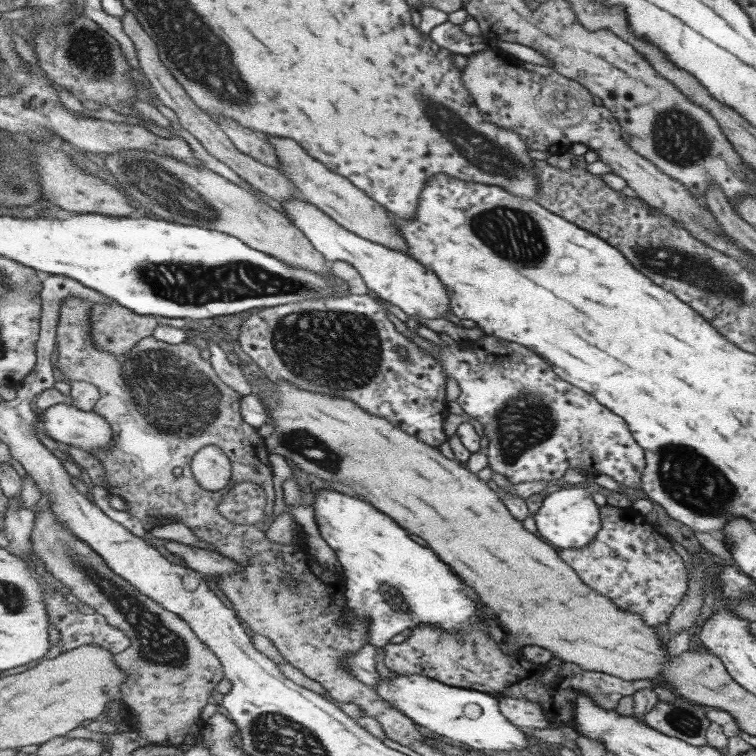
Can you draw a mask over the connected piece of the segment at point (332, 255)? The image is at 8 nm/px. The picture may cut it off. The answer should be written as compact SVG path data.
M291 199L282 204L287 210L288 216L297 228L301 229L305 235L308 236L309 241L313 242L313 247L321 252L325 259L330 263L335 260L343 260L352 265L362 277L366 287L375 291L375 293L387 300L389 303L403 309L409 316L413 318L443 318L447 312L452 312L451 296L449 296L449 289L445 287L441 278L437 277L435 271L428 269L420 261L409 257L407 253L397 252L395 249L389 249L383 244L377 244L375 241L367 240L362 236L357 235L355 232L349 231L347 228L339 225L333 217L329 217L320 208L314 204L308 203L301 199Z

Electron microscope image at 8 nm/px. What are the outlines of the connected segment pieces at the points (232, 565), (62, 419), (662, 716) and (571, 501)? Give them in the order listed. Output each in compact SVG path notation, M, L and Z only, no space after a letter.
M168 541L164 544L165 549L183 558L186 566L204 573L205 576L217 577L222 573L242 570L242 566L232 558L227 558L217 550L206 550L195 546Z
M59 403L45 410L43 418L45 432L61 447L73 445L89 453L95 448L109 449L116 444L111 423L106 418L99 416L95 410L84 412L83 410L76 409L73 405Z
M675 695L673 702L657 702L651 710L641 714L642 722L649 728L657 730L659 734L687 741L689 744L701 746L706 744L705 732L709 722L705 716L703 706L689 702L681 696Z
M582 488L560 489L558 492L552 489L546 494L542 507L533 515L537 532L545 538L545 541L551 542L553 546L568 550L577 550L587 547L588 544L597 536L601 528L601 512L597 512L597 506L593 504L589 491Z

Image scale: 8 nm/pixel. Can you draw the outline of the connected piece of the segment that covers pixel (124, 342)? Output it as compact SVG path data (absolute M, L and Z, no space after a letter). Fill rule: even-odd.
M117 300L93 303L91 320L95 346L113 356L129 354L139 342L153 337L158 327L155 315L140 315Z

